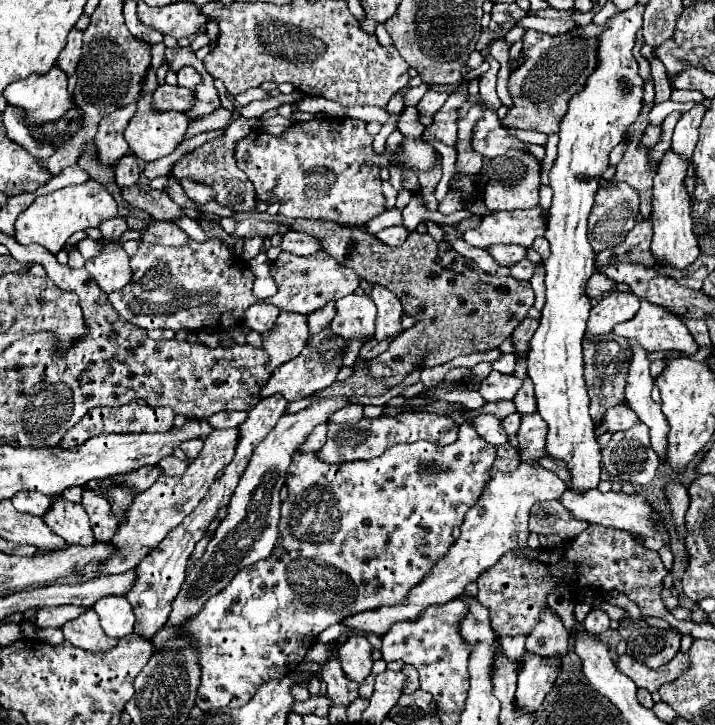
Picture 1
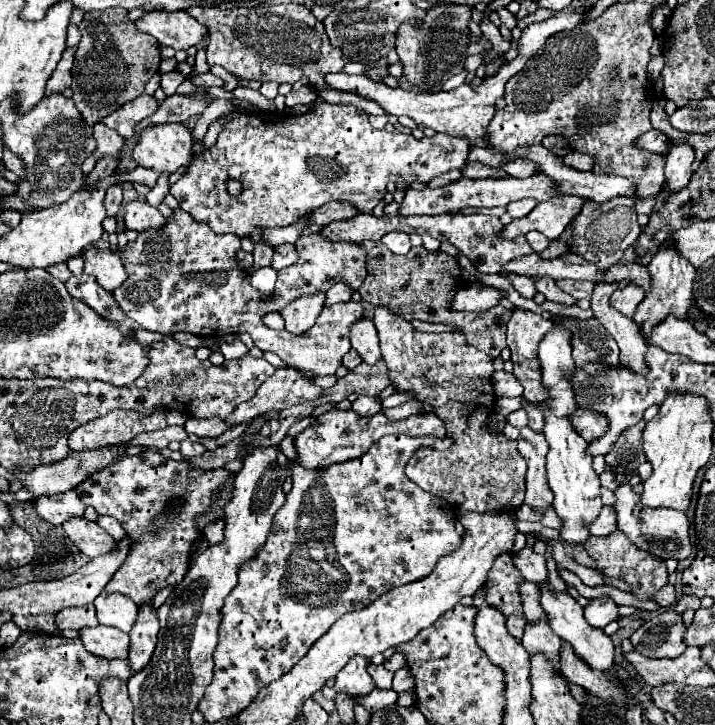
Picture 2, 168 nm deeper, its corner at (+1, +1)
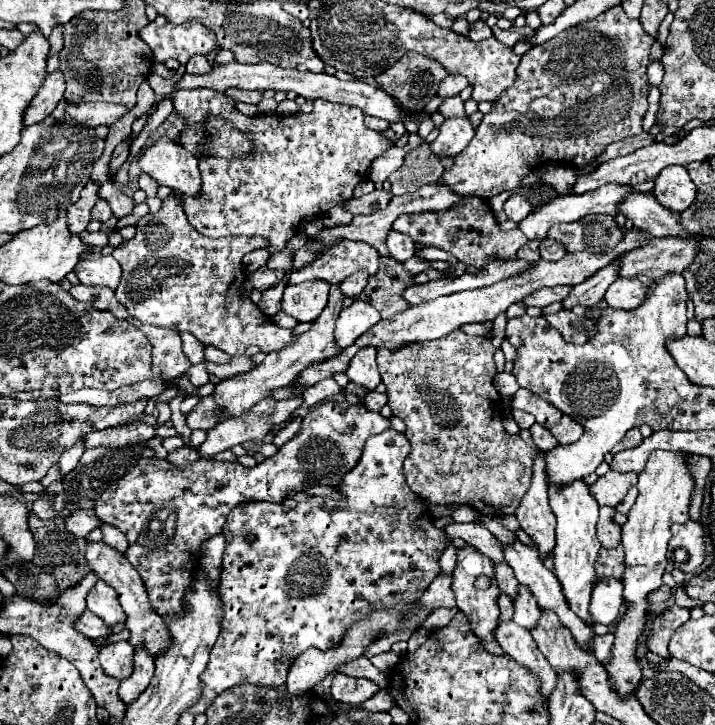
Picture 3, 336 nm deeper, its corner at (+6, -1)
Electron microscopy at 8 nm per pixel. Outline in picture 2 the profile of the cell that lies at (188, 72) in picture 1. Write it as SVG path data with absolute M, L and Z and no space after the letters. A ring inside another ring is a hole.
M209 71L209 73L203 73L203 75L193 77L193 79L191 79L191 83L193 83L193 85L201 85L201 87L223 87L223 85L225 85L225 83L223 83L223 79L215 77L211 71Z

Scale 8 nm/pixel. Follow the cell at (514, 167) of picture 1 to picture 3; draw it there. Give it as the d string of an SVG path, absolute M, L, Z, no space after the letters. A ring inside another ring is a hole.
M510 197L504 203L504 213L514 223L520 223L530 211L532 211L532 205L530 205L530 201L526 197Z

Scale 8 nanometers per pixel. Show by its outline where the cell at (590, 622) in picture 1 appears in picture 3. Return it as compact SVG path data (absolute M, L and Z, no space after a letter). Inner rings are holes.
M600 579L592 591L590 615L594 623L612 625L620 617L624 597L622 597L622 581L618 579Z

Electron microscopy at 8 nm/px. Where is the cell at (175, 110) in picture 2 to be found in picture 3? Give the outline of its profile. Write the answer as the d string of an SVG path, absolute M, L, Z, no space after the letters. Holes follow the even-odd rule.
M128 137L128 139L120 141L120 143L116 145L114 153L112 153L112 161L110 161L112 177L114 177L114 173L122 167L122 163L126 163L126 161L128 161L128 155L130 155L130 139L132 139L132 137Z

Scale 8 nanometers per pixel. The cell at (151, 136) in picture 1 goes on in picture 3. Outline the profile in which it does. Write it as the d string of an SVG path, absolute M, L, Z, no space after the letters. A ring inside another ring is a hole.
M160 137L154 145L144 147L138 155L138 167L156 179L158 185L166 185L172 191L196 195L200 191L198 161L184 147L170 137Z

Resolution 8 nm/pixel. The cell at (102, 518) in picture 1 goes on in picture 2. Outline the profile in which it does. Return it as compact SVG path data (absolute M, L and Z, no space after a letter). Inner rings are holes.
M99 517L97 519L97 523L119 543L121 539L125 539L127 537L127 533L125 533L125 529L121 527L121 523L117 521L117 519L113 519L113 517Z

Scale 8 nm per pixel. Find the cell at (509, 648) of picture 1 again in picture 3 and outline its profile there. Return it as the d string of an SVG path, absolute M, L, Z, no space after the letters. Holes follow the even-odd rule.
M502 593L502 595L498 597L498 605L500 605L500 611L502 611L500 619L502 619L502 621L510 621L510 619L512 619L512 615L514 615L512 599L510 599L506 593Z

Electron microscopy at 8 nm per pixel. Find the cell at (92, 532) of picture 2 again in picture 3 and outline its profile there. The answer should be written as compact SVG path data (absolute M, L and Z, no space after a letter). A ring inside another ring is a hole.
M86 541L86 559L88 565L92 567L92 571L106 581L110 587L116 589L118 599L122 603L122 609L126 613L126 627L130 629L130 643L132 645L144 645L144 649L148 649L152 655L160 653L160 649L168 647L168 629L164 629L164 623L160 621L160 615L152 609L144 583L138 575L138 571L130 565L130 561L116 549L112 549L108 543L104 541Z

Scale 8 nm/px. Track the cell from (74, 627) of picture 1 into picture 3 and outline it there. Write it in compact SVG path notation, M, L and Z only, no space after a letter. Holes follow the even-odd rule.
M128 641L106 643L100 647L98 661L102 669L112 677L128 677L132 673L132 645Z

